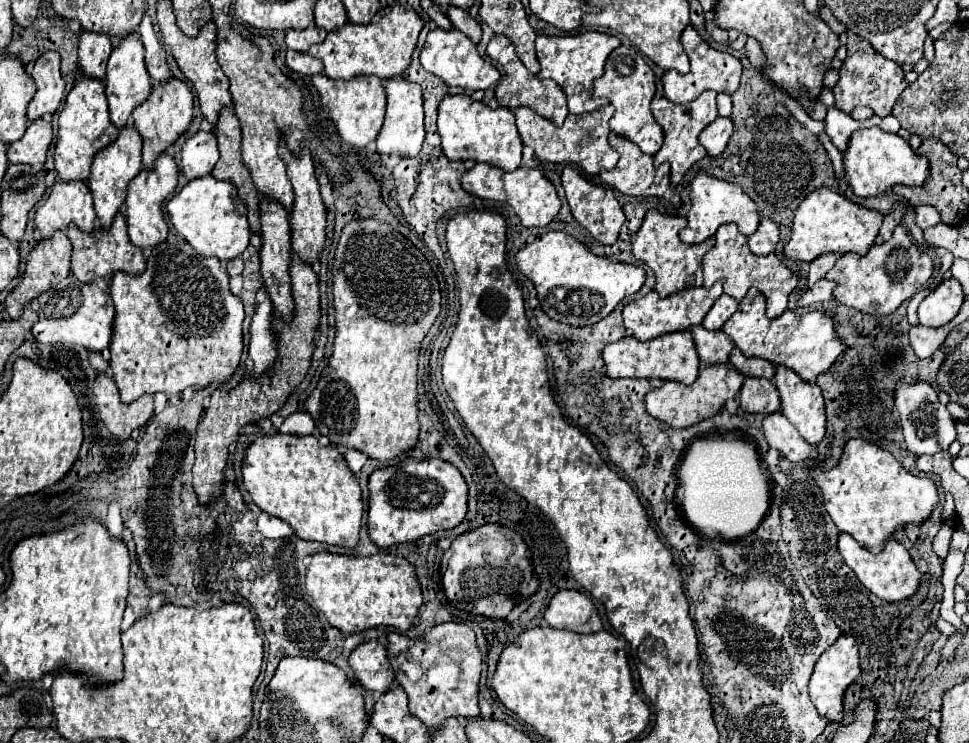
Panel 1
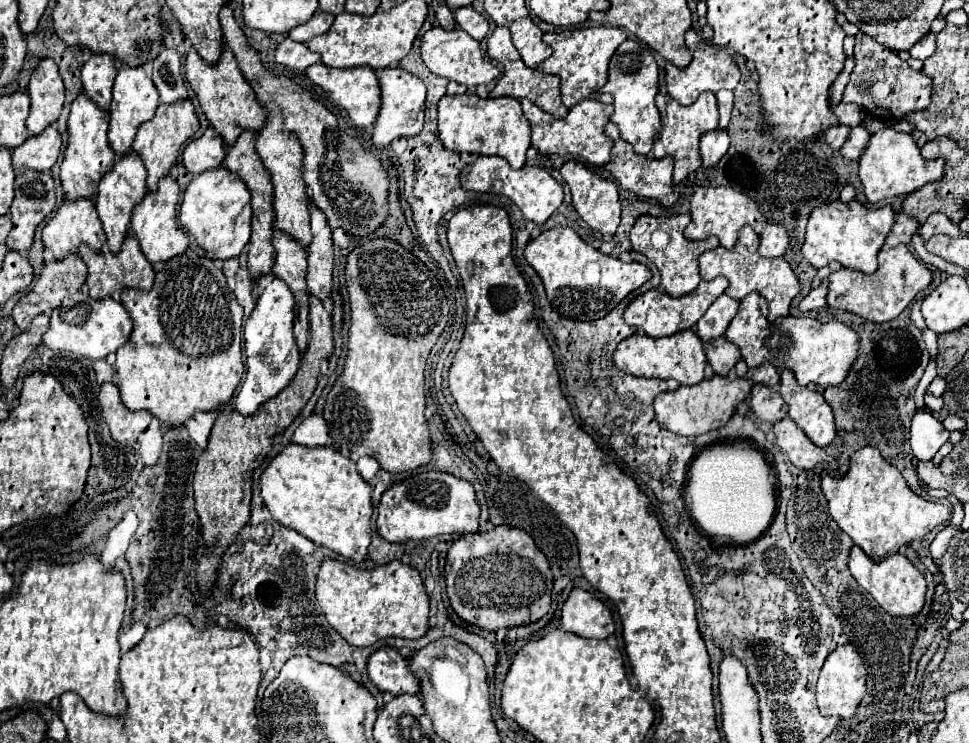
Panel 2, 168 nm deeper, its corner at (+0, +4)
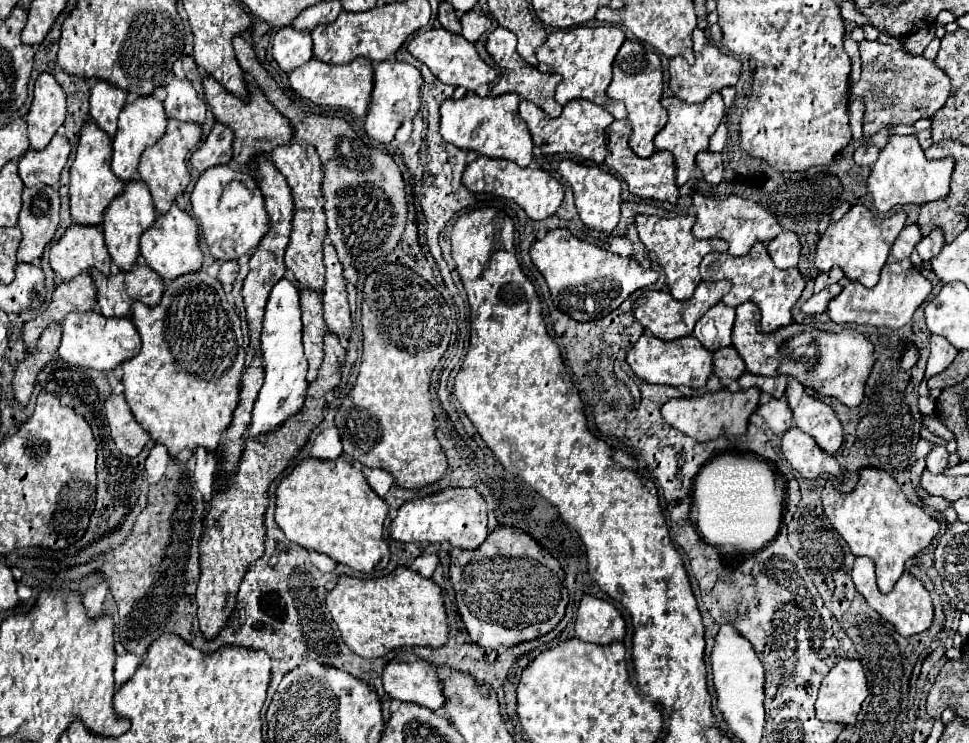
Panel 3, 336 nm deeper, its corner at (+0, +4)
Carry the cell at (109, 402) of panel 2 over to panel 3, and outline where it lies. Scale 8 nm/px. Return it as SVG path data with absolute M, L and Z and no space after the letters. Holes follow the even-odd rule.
M111 395L105 401L105 411L107 411L107 419L109 419L111 437L117 445L117 449L123 455L137 457L143 451L143 447L147 445L149 433L143 431L141 425L135 421L125 397L123 395Z

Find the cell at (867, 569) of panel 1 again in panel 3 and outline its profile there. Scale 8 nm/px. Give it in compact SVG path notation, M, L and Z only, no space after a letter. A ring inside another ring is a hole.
M857 557L855 559L855 565L853 565L853 583L857 587L857 591L865 597L865 601L885 619L889 621L895 631L901 635L901 637L911 637L911 635L917 635L917 633L923 633L931 627L933 623L933 603L931 603L931 595L929 591L923 587L923 583L913 577L911 573L905 571L905 575L897 581L897 585L893 587L893 591L889 595L883 595L879 589L877 589L877 583L875 583L875 573L873 573L873 563L865 557Z

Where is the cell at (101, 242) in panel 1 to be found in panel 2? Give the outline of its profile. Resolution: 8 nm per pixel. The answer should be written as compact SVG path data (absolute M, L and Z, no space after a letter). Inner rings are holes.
M127 235L123 239L121 251L119 253L111 253L111 251L93 251L91 247L81 245L79 247L79 257L85 261L87 265L87 287L89 287L89 295L93 299L103 299L107 295L119 293L125 287L135 287L135 289L151 289L153 285L153 267L151 263L145 259L143 251L139 249L139 243L133 235Z

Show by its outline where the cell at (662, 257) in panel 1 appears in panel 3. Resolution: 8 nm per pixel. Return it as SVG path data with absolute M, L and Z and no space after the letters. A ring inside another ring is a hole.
M639 215L635 219L641 243L647 247L647 251L651 251L659 259L659 265L663 267L663 271L667 275L671 295L679 301L687 301L693 297L693 291L701 281L699 271L697 271L701 259L711 251L727 251L727 247L729 247L729 243L725 243L721 239L705 239L705 241L695 239L691 233L693 223L695 223L695 217L691 217L691 215L679 215L679 217L671 217L671 219L663 219L663 217L655 217L655 215Z

